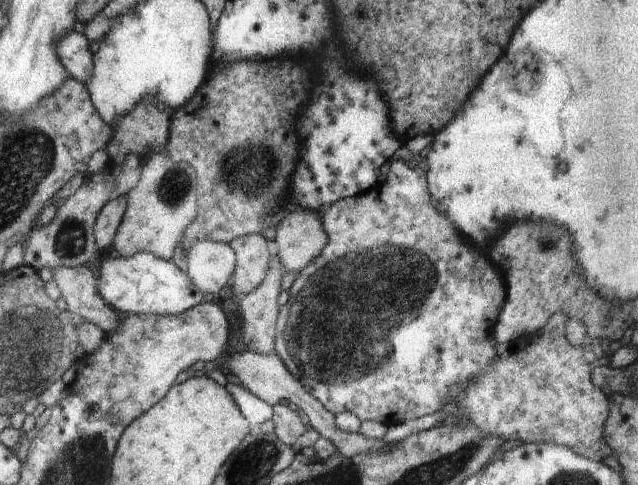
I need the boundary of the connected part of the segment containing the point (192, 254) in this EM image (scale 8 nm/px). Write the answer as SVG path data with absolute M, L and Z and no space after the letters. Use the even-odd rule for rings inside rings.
M213 240L196 241L186 252L187 277L195 283L195 287L206 293L218 293L228 281L233 277L234 272L234 253L230 244L214 242Z

